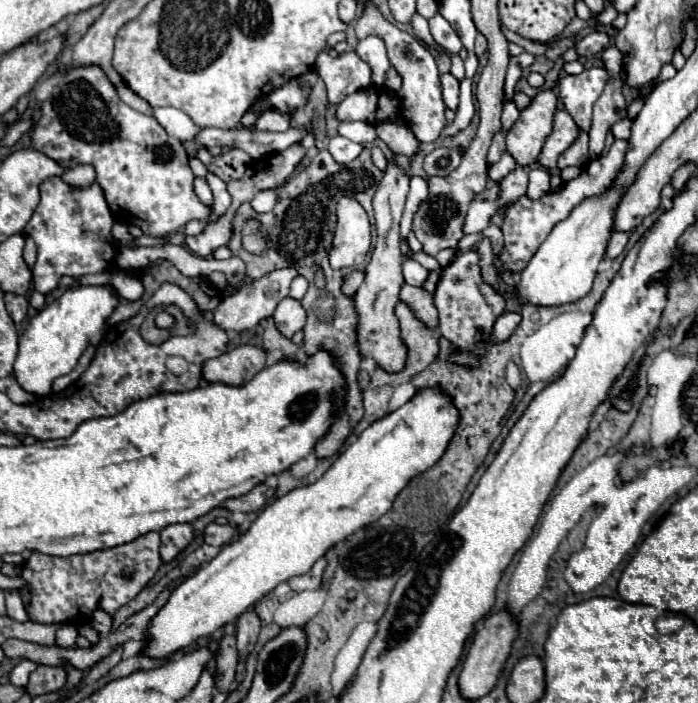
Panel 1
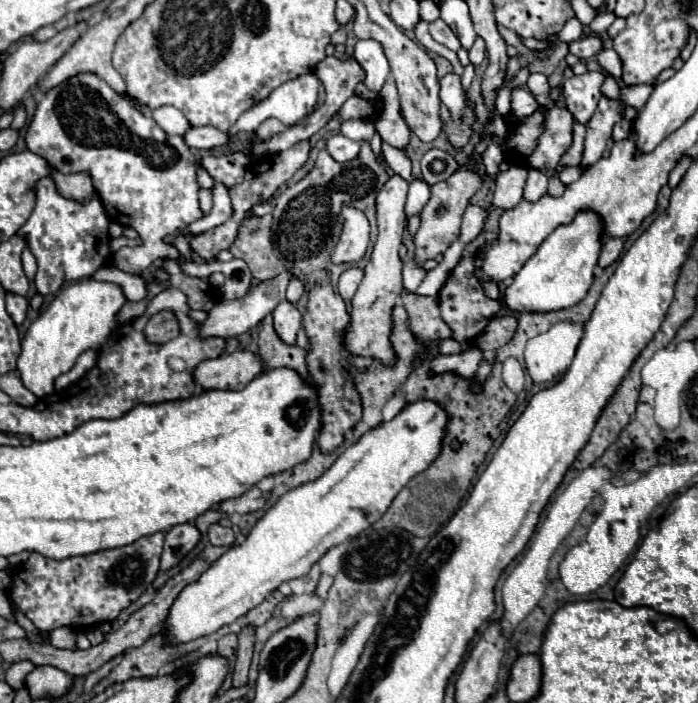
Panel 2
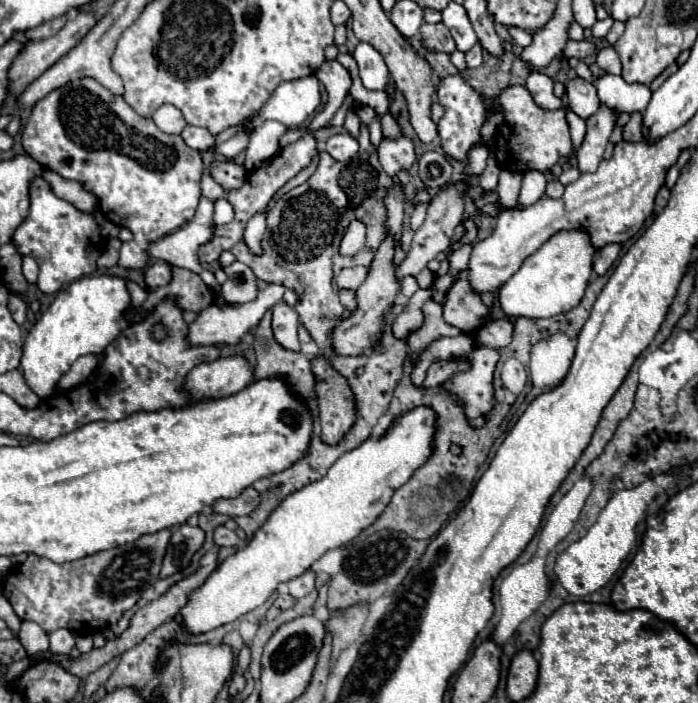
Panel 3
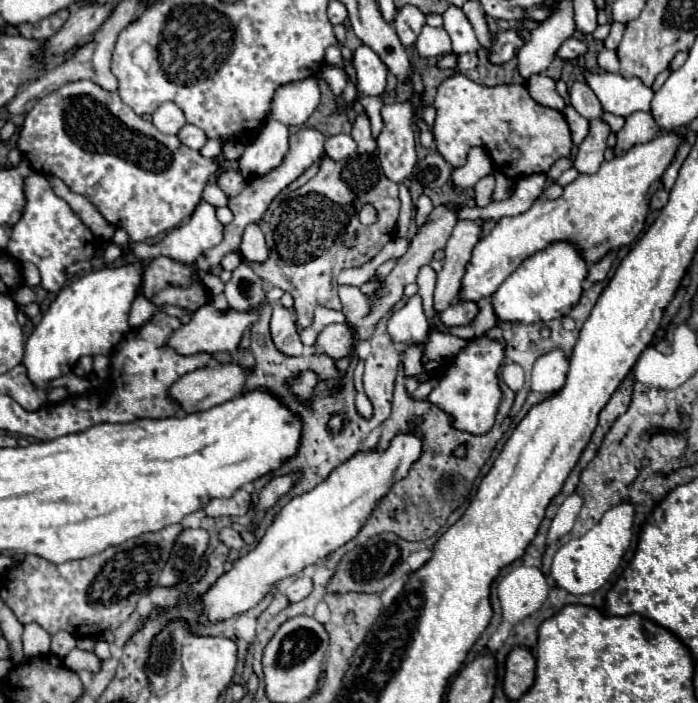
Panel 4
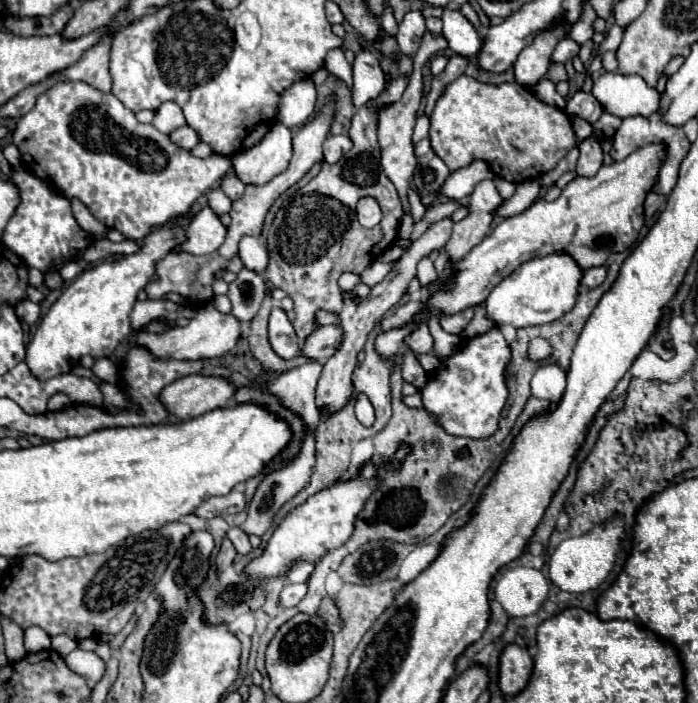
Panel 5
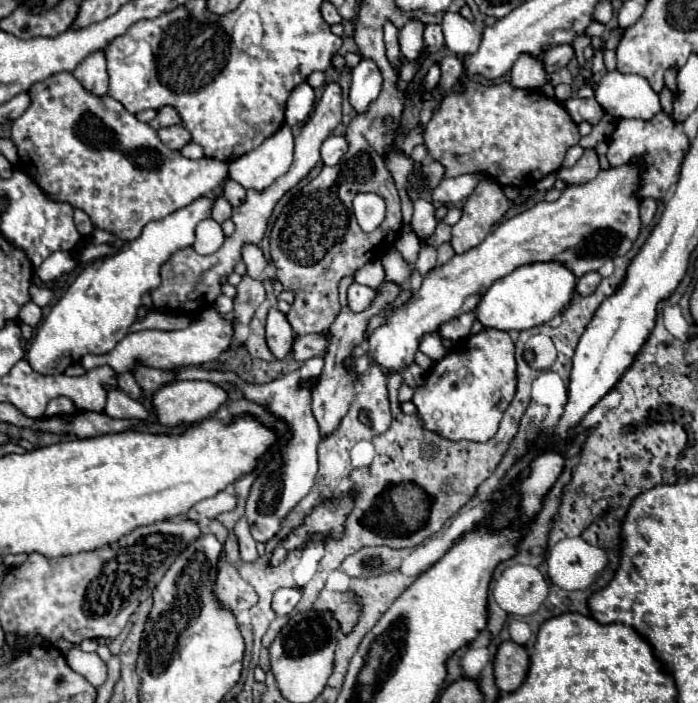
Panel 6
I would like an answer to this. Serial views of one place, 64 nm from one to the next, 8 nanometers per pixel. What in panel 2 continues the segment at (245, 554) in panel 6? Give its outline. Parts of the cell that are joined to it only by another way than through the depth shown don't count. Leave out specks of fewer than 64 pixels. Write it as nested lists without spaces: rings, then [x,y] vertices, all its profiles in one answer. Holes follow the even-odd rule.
[[[212,524],[208,536],[210,536],[210,542],[212,542],[214,546],[232,546],[236,539],[232,528],[224,528],[224,526],[220,526],[220,524]]]

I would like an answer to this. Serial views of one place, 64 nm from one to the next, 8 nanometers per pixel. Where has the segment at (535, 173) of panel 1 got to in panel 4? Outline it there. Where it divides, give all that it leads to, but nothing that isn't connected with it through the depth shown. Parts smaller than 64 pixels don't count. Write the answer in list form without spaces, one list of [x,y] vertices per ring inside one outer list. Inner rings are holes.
[[[532,174],[530,178],[518,178],[516,188],[510,198],[492,202],[486,208],[476,208],[476,206],[464,206],[458,212],[458,218],[486,218],[486,220],[500,220],[504,216],[516,216],[526,212],[536,198],[542,196],[546,184],[544,174]]]

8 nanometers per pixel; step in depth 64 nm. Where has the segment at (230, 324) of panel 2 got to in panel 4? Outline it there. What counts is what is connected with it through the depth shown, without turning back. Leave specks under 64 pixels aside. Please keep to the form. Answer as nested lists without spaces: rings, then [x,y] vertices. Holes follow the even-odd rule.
[[[270,288],[264,302],[258,306],[258,308],[252,308],[248,312],[236,312],[236,310],[226,310],[226,312],[220,312],[216,310],[212,304],[206,304],[206,306],[200,306],[194,314],[192,314],[192,320],[184,326],[180,326],[178,330],[174,330],[170,334],[170,338],[166,340],[166,346],[170,346],[176,354],[182,354],[182,356],[194,356],[194,354],[200,354],[200,352],[206,352],[206,354],[218,354],[218,352],[232,352],[236,350],[238,342],[240,342],[240,336],[246,328],[250,328],[256,320],[258,320],[258,312],[264,304],[274,304],[278,302],[280,298],[284,296],[284,292],[280,288]]]

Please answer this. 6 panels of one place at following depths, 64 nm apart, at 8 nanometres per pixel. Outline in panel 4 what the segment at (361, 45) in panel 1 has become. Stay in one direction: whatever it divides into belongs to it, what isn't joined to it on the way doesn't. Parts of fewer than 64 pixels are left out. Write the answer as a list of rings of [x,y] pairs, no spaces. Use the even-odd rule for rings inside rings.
[[[358,46],[352,64],[356,68],[358,98],[378,96],[386,90],[386,66],[370,46]]]

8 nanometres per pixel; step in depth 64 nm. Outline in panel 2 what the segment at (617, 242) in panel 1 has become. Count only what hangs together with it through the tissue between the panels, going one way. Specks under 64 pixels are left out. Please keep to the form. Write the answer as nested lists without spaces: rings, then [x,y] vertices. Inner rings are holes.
[[[622,238],[604,240],[604,242],[602,242],[602,252],[600,252],[600,258],[598,258],[598,266],[600,266],[600,268],[606,268],[606,266],[610,266],[612,262],[616,262],[616,260],[620,258],[622,246],[624,246],[624,240],[622,240]]]

